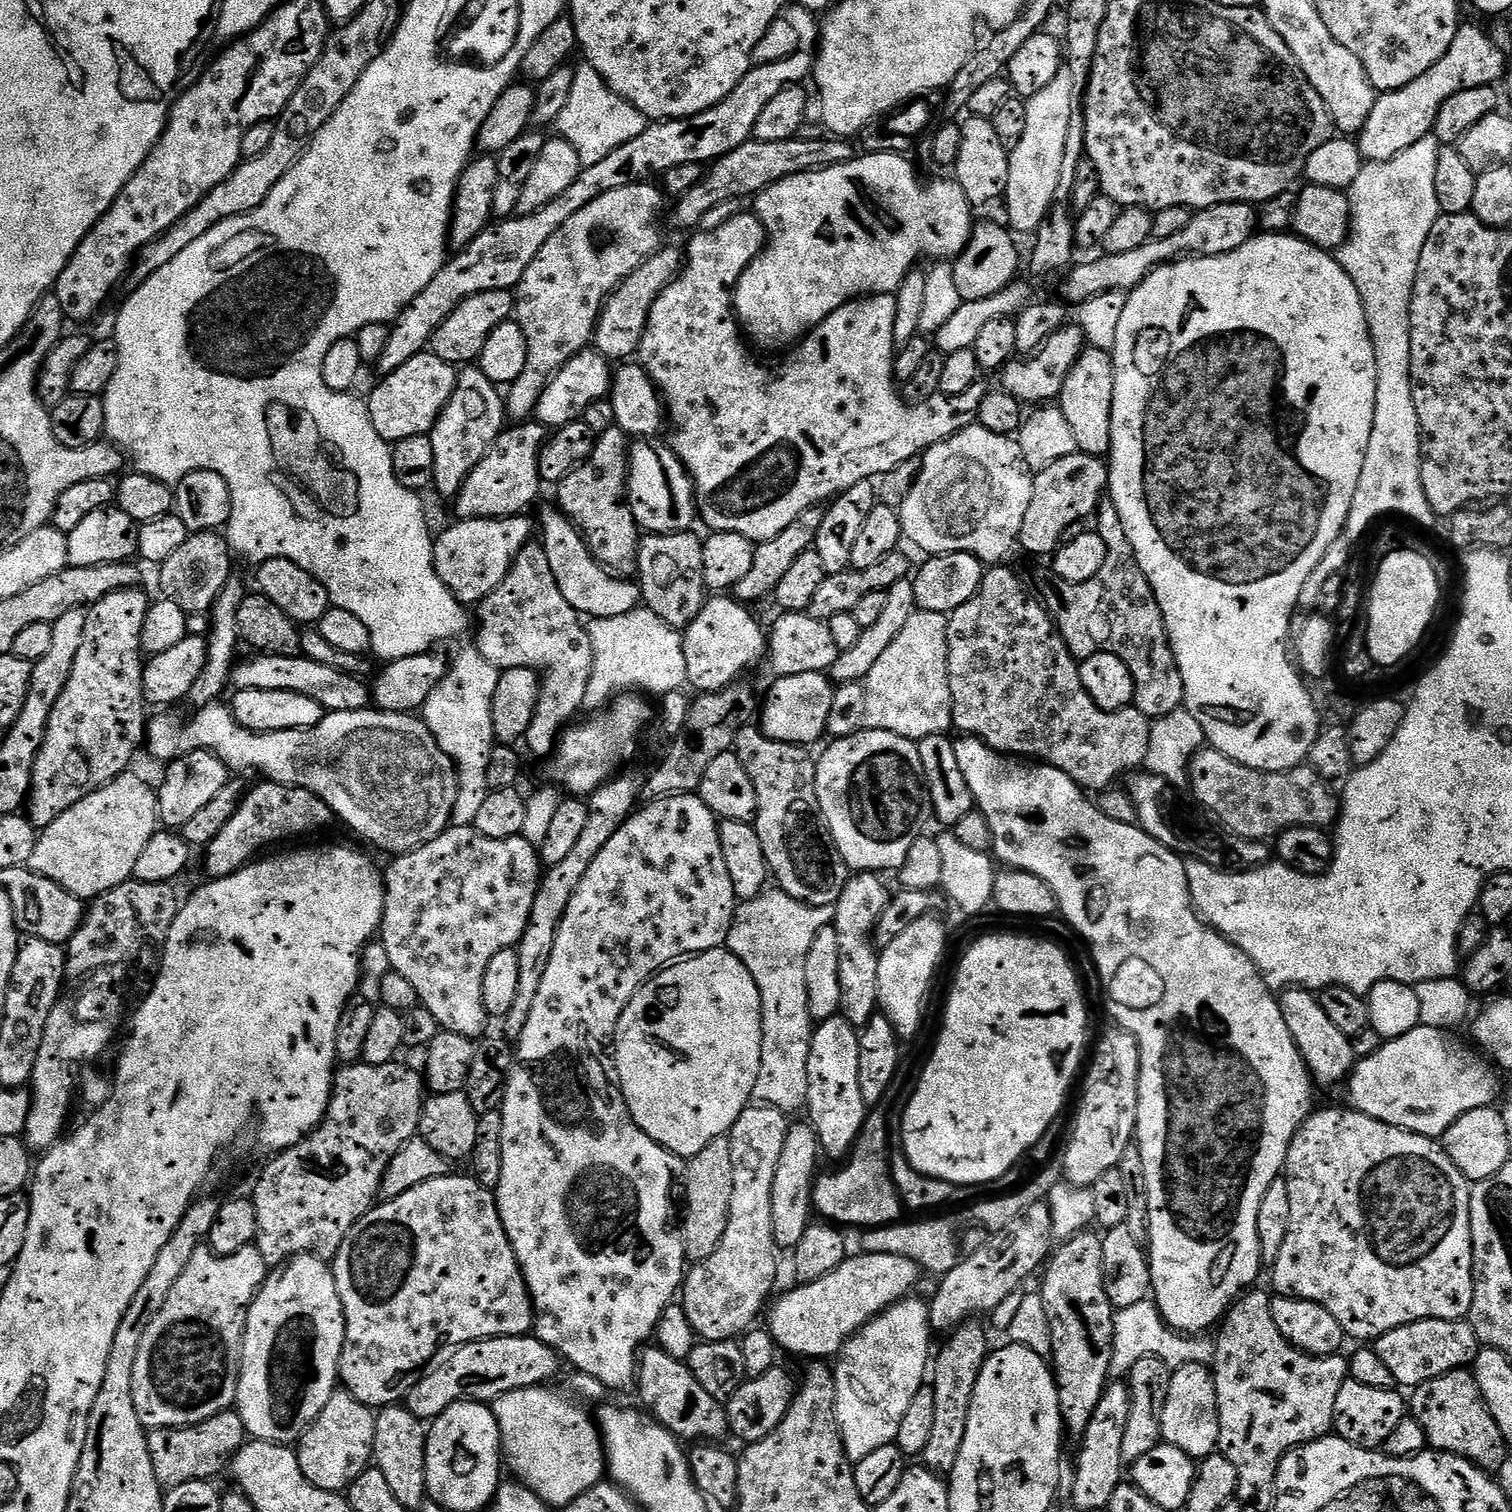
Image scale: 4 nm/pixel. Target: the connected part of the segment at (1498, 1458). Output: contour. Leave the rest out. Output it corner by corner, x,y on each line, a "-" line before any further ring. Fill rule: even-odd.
1468,1368
1442,1374
1418,1386
1411,1396
1410,1415
1416,1419
1418,1426
1422,1426
1422,1430
1426,1430
1429,1449
1464,1456
1489,1474
1503,1470
1510,1445
1502,1438
1502,1430
1498,1430
1498,1422
1494,1422
1494,1414
1490,1414
1482,1398
1482,1390
1478,1390
1475,1375

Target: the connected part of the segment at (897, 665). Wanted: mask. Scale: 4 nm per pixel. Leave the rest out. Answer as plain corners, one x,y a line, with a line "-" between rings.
917,610
906,622
898,638
886,646
885,652
874,662
870,674
863,681
866,690
866,718
864,728
874,732
889,732
902,738
919,742
927,736
942,736
953,727
952,695
948,673
948,616
942,612
921,612

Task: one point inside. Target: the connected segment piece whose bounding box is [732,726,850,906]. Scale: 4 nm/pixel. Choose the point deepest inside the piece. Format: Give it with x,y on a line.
801,856

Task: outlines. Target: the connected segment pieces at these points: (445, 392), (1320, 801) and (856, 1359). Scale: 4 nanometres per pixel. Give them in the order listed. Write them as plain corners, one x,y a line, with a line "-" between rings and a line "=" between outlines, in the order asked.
431,350
420,352
410,358
410,362
402,362
398,370
383,377
379,381
381,384
366,396
374,430
378,430
378,434
389,442
429,435
446,402
450,402
450,394
454,394
457,375
453,365
442,362
442,358
435,356
=
1205,746
1192,758
1188,768
1188,784
1192,788
1192,796
1208,812
1213,812
1215,819
1227,828
1233,836
1247,840
1271,841
1281,832
1291,828
1323,828
1331,829
1340,819
1342,800
1336,796
1327,780
1322,779
1311,764
1305,762
1288,772
1259,772
1250,766
1242,766
1216,748
=
905,1298
892,1304
881,1316
876,1316
865,1328
855,1332
844,1343
835,1361
836,1417
844,1439
844,1449
848,1459
853,1462
866,1458
866,1454
874,1454
878,1446
886,1446
895,1441
906,1409
910,1402
914,1402
914,1394
918,1394
918,1390
925,1387
926,1377
930,1372
930,1357
934,1352
934,1329
928,1318
929,1305
925,1301
923,1304
920,1300
912,1299

